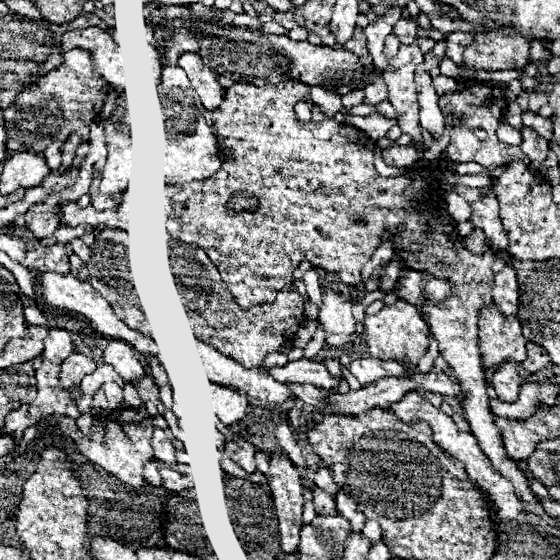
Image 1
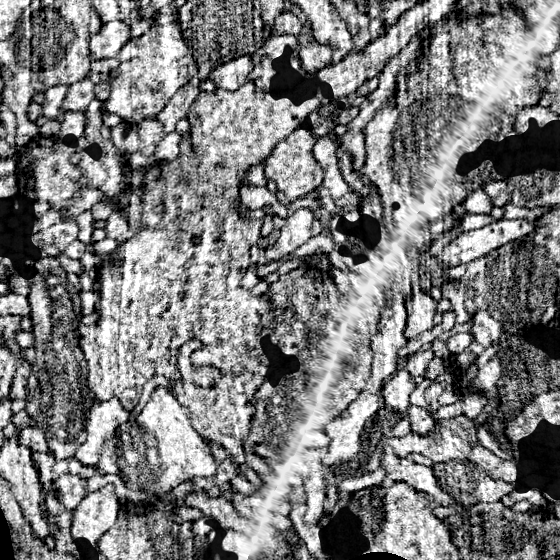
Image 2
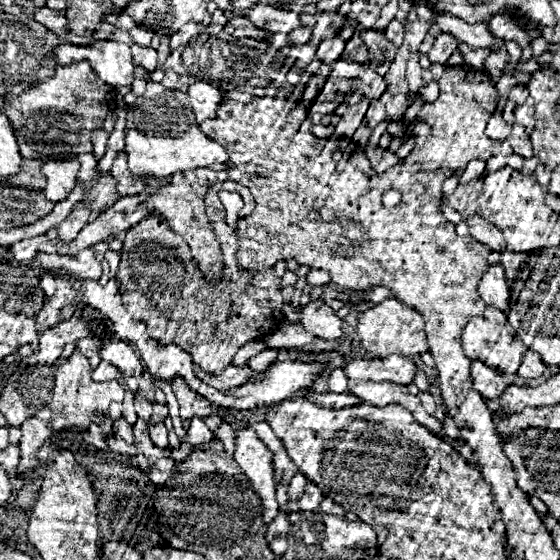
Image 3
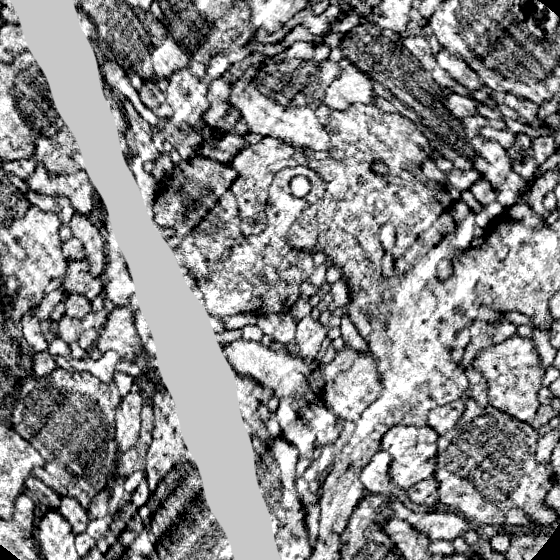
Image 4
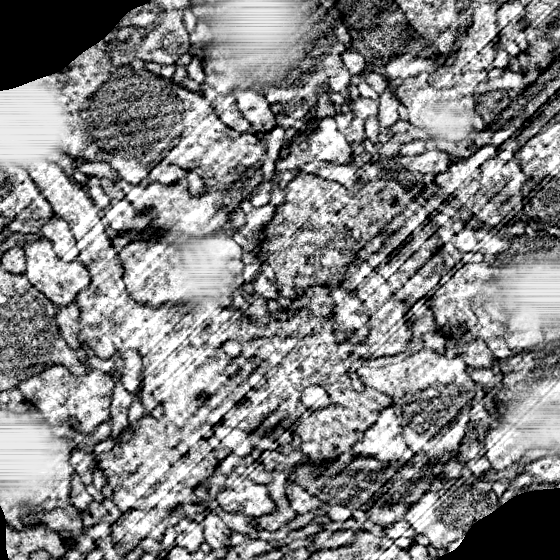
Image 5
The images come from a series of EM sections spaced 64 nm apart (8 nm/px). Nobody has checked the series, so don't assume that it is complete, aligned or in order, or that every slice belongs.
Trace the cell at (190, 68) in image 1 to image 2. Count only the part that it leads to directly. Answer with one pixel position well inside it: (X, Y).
(103, 419)

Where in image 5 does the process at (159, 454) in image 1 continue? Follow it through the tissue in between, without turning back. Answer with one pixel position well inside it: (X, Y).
(364, 107)

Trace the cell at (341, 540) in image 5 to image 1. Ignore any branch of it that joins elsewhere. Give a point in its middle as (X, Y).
(282, 3)

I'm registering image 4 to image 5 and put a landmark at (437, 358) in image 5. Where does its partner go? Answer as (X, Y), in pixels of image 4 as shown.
(251, 115)

